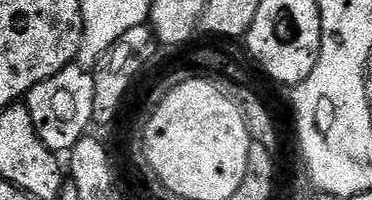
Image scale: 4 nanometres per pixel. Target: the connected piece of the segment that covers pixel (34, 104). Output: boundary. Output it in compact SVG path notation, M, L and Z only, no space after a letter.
M73 63L27 93L25 103L29 118L33 118L33 130L37 130L37 138L41 138L51 152L70 153L77 142L88 135L90 128L87 127L93 124L94 81L94 75L86 67Z

